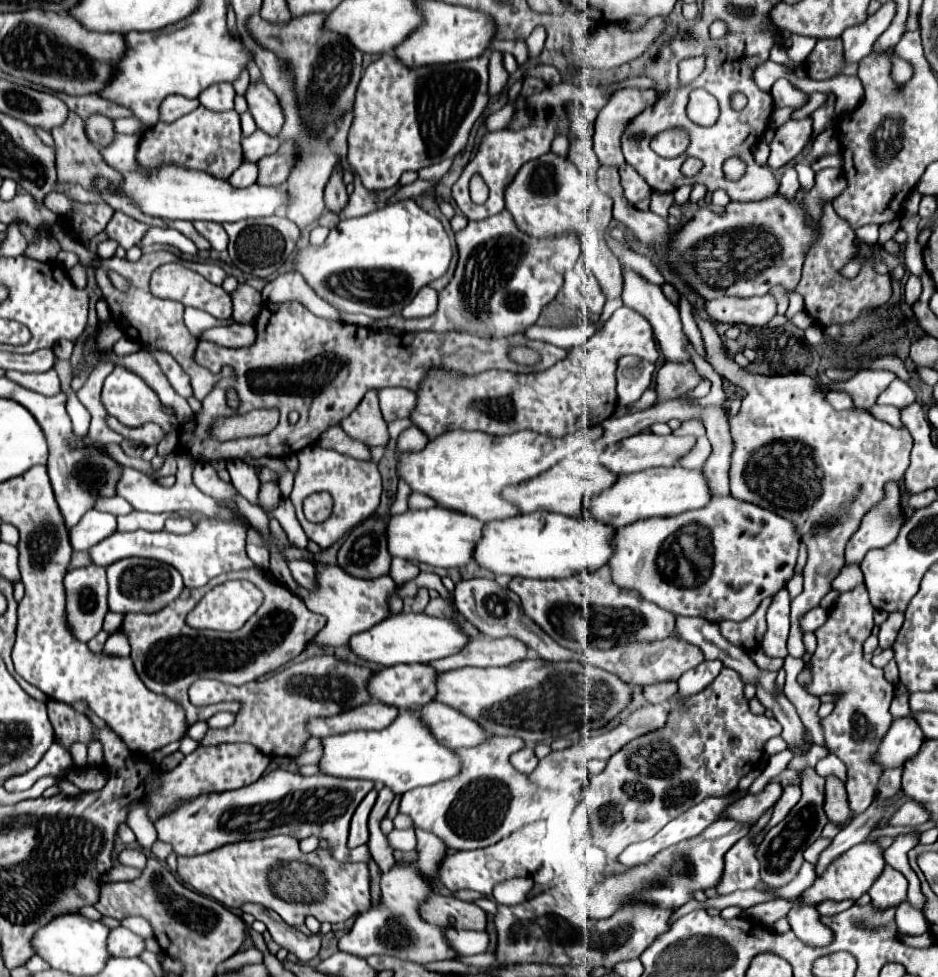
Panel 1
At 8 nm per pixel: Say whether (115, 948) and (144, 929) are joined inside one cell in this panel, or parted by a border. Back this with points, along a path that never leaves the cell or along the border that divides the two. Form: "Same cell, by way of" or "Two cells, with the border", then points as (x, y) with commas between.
Two cells, with the border (121, 925), (124, 926), (124, 928), (129, 928), (132, 932), (134, 932), (134, 934), (138, 934), (138, 936), (142, 936), (142, 938), (145, 939)

